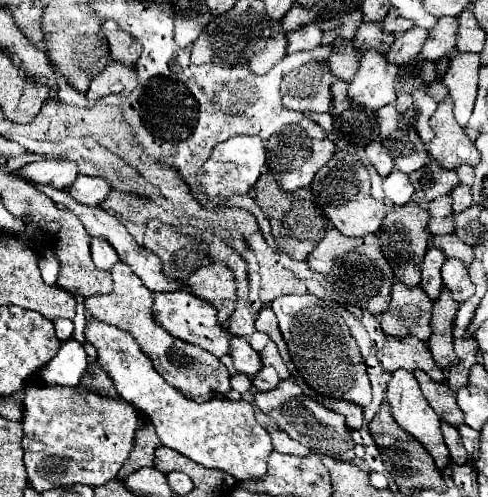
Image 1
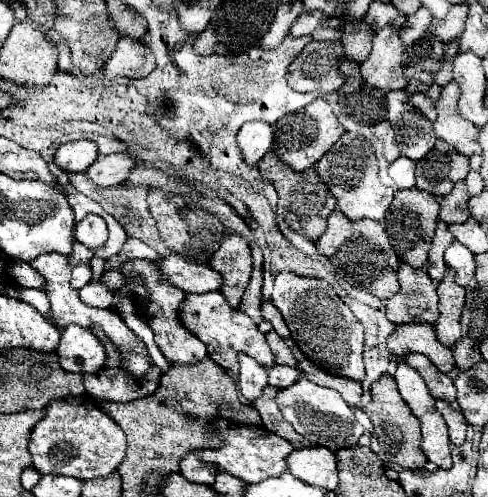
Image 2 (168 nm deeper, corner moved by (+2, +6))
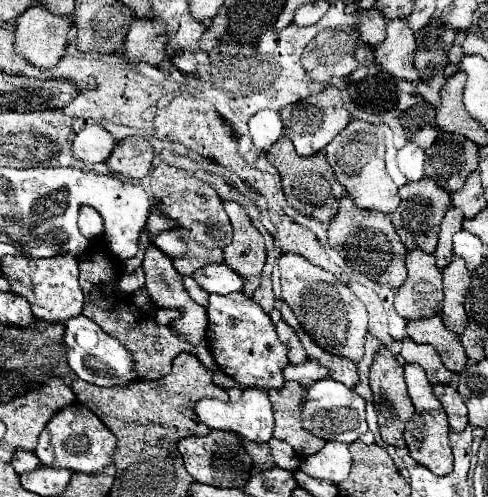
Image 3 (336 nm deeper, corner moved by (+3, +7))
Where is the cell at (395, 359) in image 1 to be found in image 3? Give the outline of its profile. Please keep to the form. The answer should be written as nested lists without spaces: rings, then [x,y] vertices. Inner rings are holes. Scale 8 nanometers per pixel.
[[[439,316],[417,320],[417,322],[407,322],[405,332],[417,344],[431,344],[437,350],[447,370],[461,372],[465,368],[467,354],[463,352],[463,346],[459,344],[459,336],[447,330]]]

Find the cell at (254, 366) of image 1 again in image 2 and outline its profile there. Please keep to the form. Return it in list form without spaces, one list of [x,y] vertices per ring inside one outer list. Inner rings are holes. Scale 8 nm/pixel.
[[[240,355],[240,375],[238,375],[238,391],[252,405],[256,397],[260,397],[262,389],[268,385],[268,367],[258,365],[248,355]]]

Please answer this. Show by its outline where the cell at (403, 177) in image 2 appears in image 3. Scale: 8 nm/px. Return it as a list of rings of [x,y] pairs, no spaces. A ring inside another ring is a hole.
[[[415,144],[403,146],[397,154],[397,166],[407,180],[423,178],[423,160],[425,160],[425,152]]]

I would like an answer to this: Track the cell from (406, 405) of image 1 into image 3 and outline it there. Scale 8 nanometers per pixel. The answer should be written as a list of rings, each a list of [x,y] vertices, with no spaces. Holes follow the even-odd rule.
[[[405,364],[405,382],[407,390],[411,396],[411,402],[415,406],[415,416],[411,422],[405,424],[405,442],[409,448],[411,458],[415,458],[419,464],[427,466],[433,474],[445,476],[453,468],[453,456],[451,456],[451,446],[449,446],[449,424],[447,424],[447,414],[443,412],[443,406],[431,392],[431,384],[425,378],[423,368],[415,364]]]

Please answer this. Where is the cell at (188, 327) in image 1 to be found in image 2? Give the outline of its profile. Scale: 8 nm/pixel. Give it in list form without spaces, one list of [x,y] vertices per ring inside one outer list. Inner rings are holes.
[[[210,291],[210,293],[200,293],[200,295],[186,295],[180,311],[180,319],[194,333],[208,349],[208,355],[226,371],[232,371],[238,375],[238,355],[244,353],[258,361],[264,367],[274,365],[274,355],[266,345],[264,333],[260,333],[258,325],[252,323],[252,319],[242,313],[240,309],[234,309],[228,305],[226,297],[220,291]]]

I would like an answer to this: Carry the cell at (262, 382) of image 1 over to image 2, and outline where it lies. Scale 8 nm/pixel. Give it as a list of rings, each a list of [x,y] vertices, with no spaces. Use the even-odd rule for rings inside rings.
[[[274,365],[268,373],[268,383],[274,387],[288,387],[292,383],[296,383],[302,377],[302,371],[298,367],[286,367],[286,365]]]

